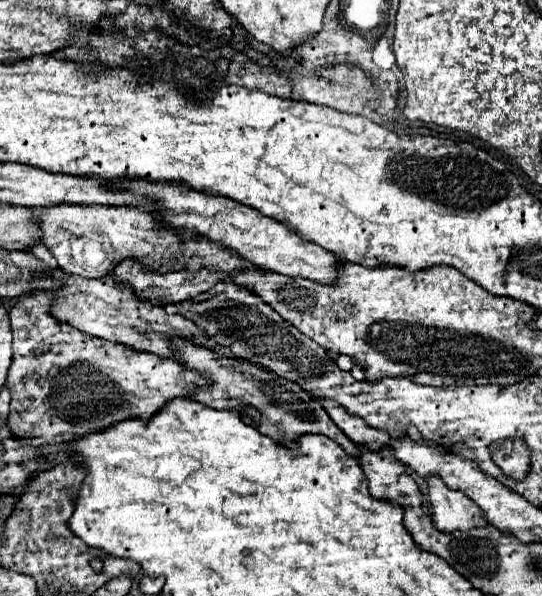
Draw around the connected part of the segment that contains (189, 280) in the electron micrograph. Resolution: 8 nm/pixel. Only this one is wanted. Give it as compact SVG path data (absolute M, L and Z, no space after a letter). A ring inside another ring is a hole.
M125 259L123 263L119 263L115 267L113 275L115 275L115 279L119 279L119 283L127 283L133 291L139 291L139 295L143 293L143 299L151 299L151 303L159 303L159 305L169 305L169 303L193 299L193 297L209 291L217 281L221 281L225 277L225 273L211 273L207 269L197 271L197 273L191 273L191 271L177 271L177 273L165 273L165 275L149 273L135 259Z

